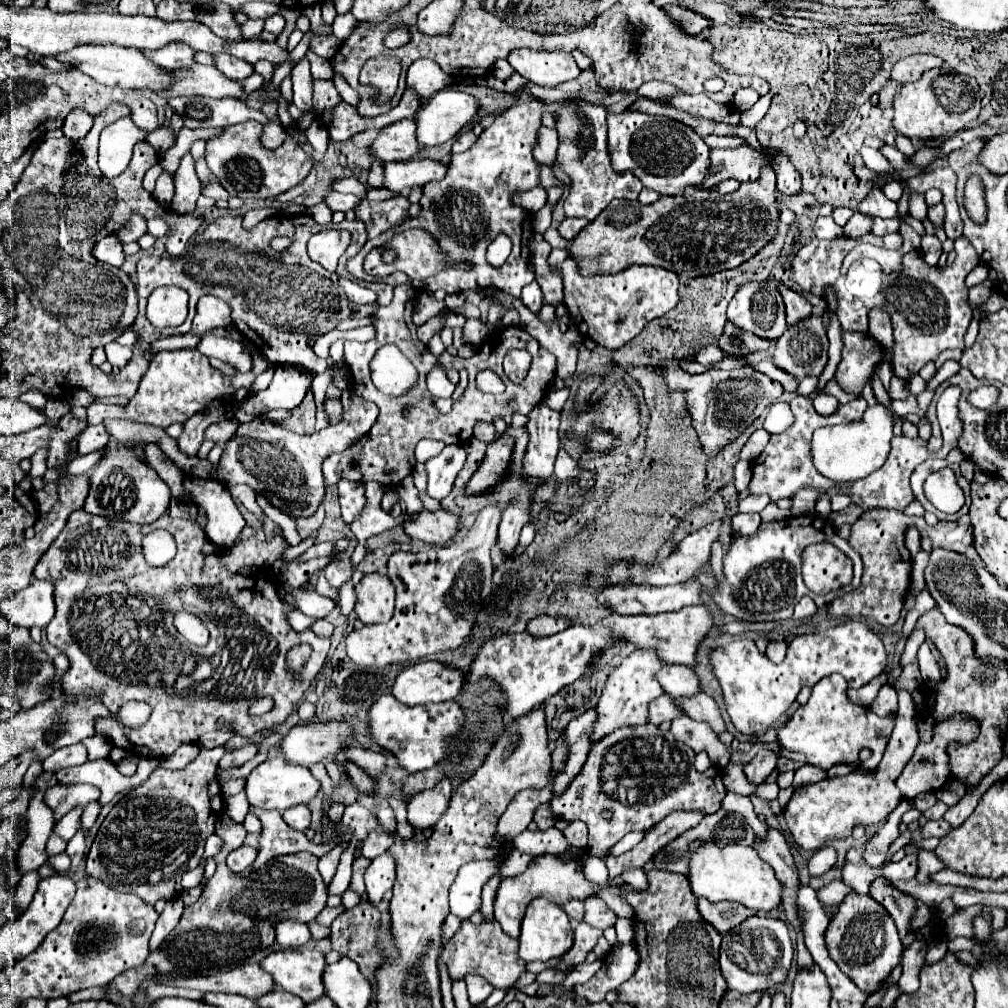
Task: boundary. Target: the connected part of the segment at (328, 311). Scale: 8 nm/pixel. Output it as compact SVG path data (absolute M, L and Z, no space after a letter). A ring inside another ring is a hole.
M275 215L269 219L263 219L261 223L257 223L251 231L245 231L241 227L241 217L221 217L215 223L207 225L207 229L199 235L195 235L191 239L191 243L187 245L187 249L183 251L183 255L179 257L143 257L137 263L137 295L139 295L139 315L135 319L135 323L131 325L131 329L137 335L137 345L141 343L151 343L163 335L171 335L171 333L183 333L183 325L175 327L175 329L165 329L163 333L155 333L153 325L145 319L145 303L147 297L151 295L153 289L161 287L161 285L177 285L181 289L185 289L189 293L189 315L191 315L191 307L197 305L199 297L203 295L217 295L223 301L227 301L233 309L233 323L239 329L239 333L245 339L251 339L253 345L265 353L265 357L275 363L275 365L301 365L313 373L325 371L325 359L319 359L313 349L307 347L307 339L309 333L301 331L301 329L317 329L319 323L325 323L317 329L317 335L323 335L327 331L331 331L331 327L335 327L339 323L339 305L345 299L345 319L353 319L353 317L361 317L361 315L371 315L373 313L373 305L355 305L351 301L347 301L341 285L339 285L339 275L345 275L343 269L343 261L337 269L337 273L329 273L325 271L321 265L313 263L307 257L307 241L313 233L321 231L321 225L315 223L313 219L293 219L293 217L283 217L283 215ZM277 235L289 235L293 237L293 245L285 251L285 253L275 253L269 247L269 241Z

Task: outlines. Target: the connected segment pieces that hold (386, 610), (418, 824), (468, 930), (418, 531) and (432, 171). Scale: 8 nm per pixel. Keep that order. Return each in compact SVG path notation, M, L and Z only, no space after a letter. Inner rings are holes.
M381 573L365 575L361 583L355 587L355 595L357 603L353 611L357 613L357 619L363 625L387 623L393 617L395 591L387 575Z
M443 779L429 791L421 791L407 803L407 823L417 831L435 829L451 799L451 781Z
M465 919L463 927L453 935L453 939L445 943L441 961L447 965L447 973L451 981L459 981L467 973L475 973L485 977L495 989L509 989L525 971L525 963L519 959L517 947L519 947L519 941L505 935L497 921L473 925L469 919Z
M419 511L403 523L403 531L413 541L445 545L459 529L459 519L447 511Z
M409 159L397 163L385 163L383 187L401 193L411 187L423 187L427 181L445 177L445 165L433 159Z

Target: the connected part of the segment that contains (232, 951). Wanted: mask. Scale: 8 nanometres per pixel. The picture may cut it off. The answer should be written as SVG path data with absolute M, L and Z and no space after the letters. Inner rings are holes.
M223 813L223 819L215 823L215 835L219 835L223 841L221 851L215 855L217 871L211 879L207 879L201 897L191 907L185 907L181 921L165 937L161 947L151 951L141 967L133 967L117 975L117 979L113 979L109 985L83 989L69 995L67 997L69 1003L89 999L111 1001L109 999L111 989L115 989L123 997L133 997L133 993L139 989L139 983L147 977L211 975L217 971L225 971L229 967L237 967L257 951L269 949L273 945L273 931L279 921L301 919L303 923L309 923L311 919L315 919L327 903L327 885L323 883L317 871L317 857L311 853L283 855L271 859L265 867L239 877L227 869L225 859L232 850L243 845L246 834L243 825L233 823ZM249 933L257 933L257 937Z

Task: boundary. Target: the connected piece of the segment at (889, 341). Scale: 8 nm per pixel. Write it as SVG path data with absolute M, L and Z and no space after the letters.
M873 307L869 311L869 333L879 339L887 349L893 345L893 333L891 325L887 323L887 311L883 307Z

